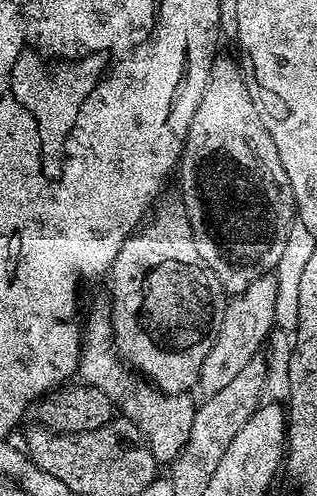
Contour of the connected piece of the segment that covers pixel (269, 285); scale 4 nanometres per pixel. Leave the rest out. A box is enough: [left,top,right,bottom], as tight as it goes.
[197,277,275,396]

